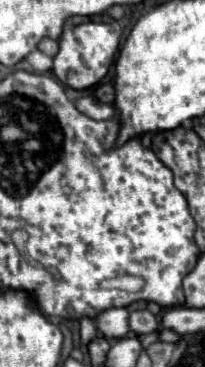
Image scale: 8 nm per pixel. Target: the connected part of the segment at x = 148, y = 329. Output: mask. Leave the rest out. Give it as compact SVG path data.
M134 311L130 313L130 331L134 331L136 335L142 333L154 333L158 329L158 321L150 311Z

